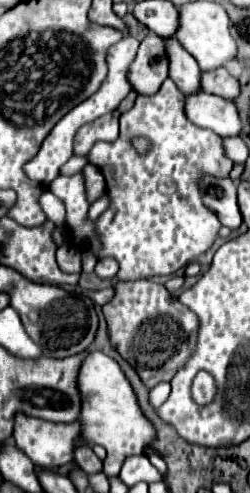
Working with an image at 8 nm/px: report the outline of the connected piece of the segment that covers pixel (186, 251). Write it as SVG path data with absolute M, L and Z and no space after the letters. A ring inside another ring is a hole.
M167 78L167 80L161 84L161 88L159 88L157 94L153 94L153 96L137 96L135 106L133 106L129 112L121 114L119 126L121 126L121 136L119 136L115 142L97 142L97 144L91 148L91 152L87 154L87 162L93 164L93 166L97 166L97 168L101 170L101 174L105 176L107 196L109 196L109 208L95 220L97 238L99 238L99 242L101 242L101 248L99 248L99 252L95 252L95 258L97 258L97 260L107 258L107 256L109 256L109 258L115 258L117 264L119 264L119 272L117 272L117 278L119 278L119 280L135 280L135 278L151 278L151 276L169 276L169 274L175 274L179 268L187 266L187 262L191 262L193 258L197 258L199 254L203 254L203 252L215 242L217 232L219 232L219 228L221 228L221 222L217 220L217 216L215 216L215 214L203 204L203 200L201 200L199 180L201 180L203 176L215 176L215 178L225 178L225 176L229 176L229 172L231 172L231 168L233 168L233 162L227 160L225 154L223 154L221 136L217 136L217 134L211 132L211 130L199 128L199 126L195 126L195 124L191 124L191 122L187 120L185 110L183 110L183 94L179 92L179 88L175 86L175 82L173 82L171 78ZM133 136L145 136L145 138L151 140L151 150L149 150L149 154L139 156L139 154L133 150L133 146L131 146L131 142L129 142Z

